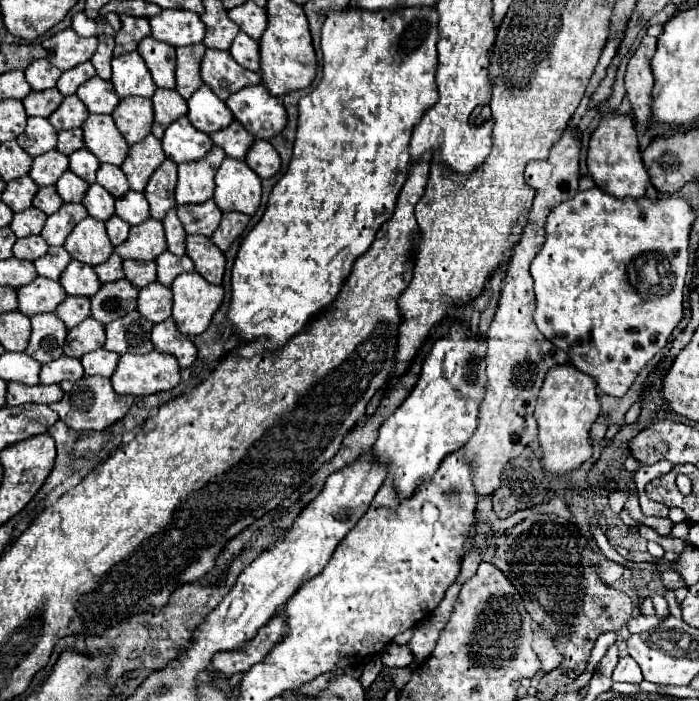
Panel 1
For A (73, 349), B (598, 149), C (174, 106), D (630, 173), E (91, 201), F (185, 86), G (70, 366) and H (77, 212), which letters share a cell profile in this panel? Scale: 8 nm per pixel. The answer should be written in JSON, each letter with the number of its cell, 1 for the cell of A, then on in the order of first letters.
{"A":1,"B":2,"C":3,"D":2,"E":4,"F":5,"G":6,"H":7}

